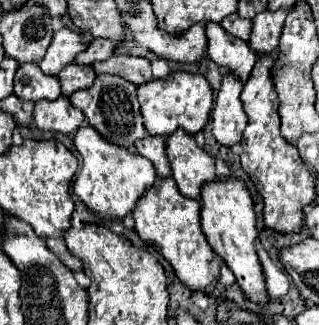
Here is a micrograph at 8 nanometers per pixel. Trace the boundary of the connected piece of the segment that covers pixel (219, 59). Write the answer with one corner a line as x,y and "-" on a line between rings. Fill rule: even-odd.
206,24
206,38
208,38
208,56
226,70
234,72
242,82
248,80
256,52
248,48
244,40
234,40
228,32
222,32
220,24

